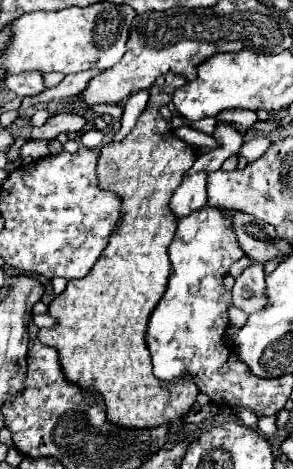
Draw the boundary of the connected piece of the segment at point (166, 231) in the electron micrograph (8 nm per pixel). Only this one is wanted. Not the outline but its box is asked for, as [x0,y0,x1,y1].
[37,76,199,434]

